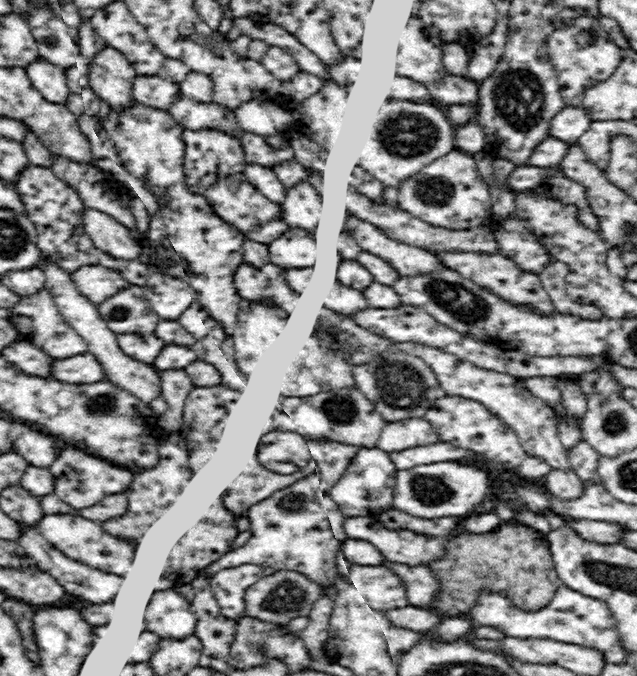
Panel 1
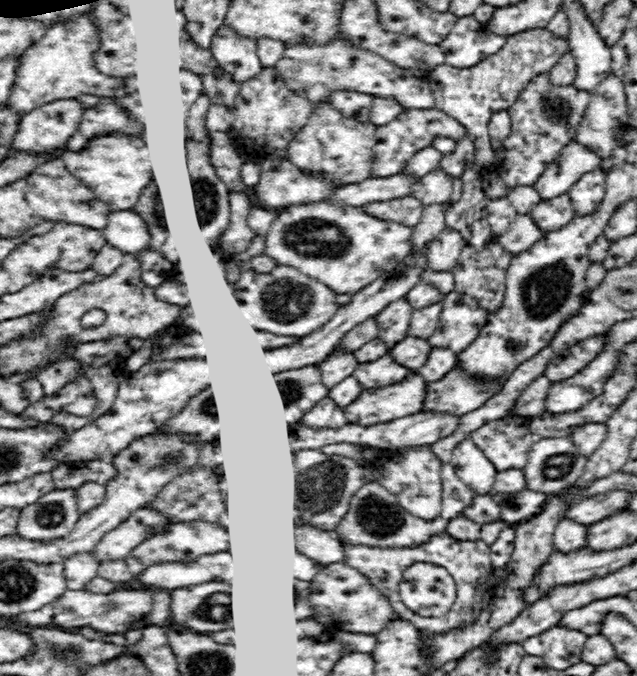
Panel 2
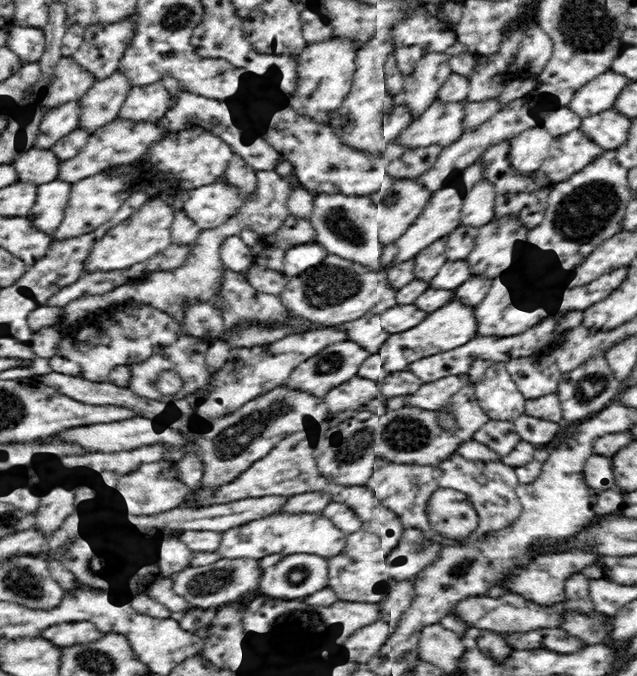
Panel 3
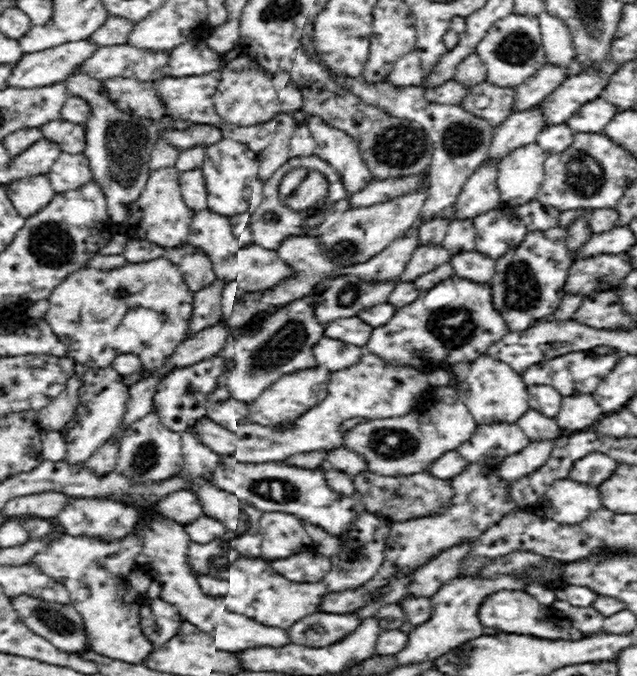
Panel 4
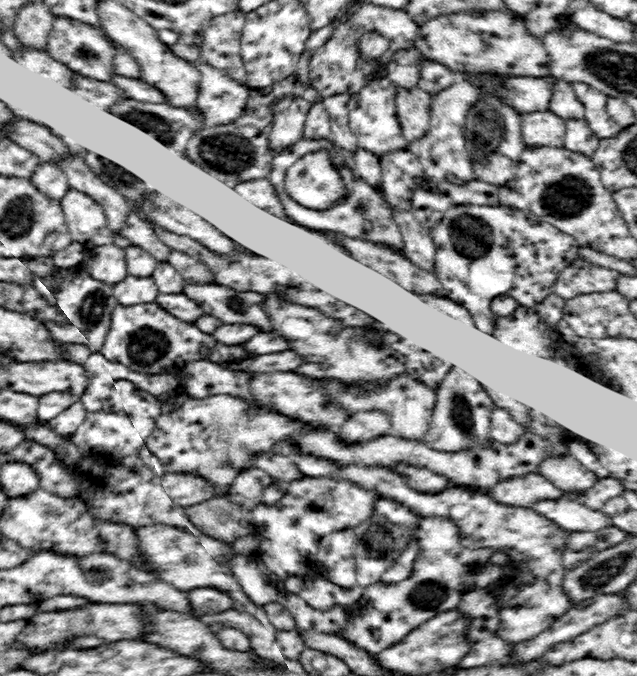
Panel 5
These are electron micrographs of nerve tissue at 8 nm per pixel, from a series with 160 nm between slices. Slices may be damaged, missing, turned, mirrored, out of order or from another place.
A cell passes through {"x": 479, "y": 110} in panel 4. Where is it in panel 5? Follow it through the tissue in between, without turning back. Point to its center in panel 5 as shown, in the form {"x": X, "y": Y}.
{"x": 91, "y": 95}

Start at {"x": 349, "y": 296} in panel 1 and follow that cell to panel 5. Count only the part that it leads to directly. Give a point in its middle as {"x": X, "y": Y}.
{"x": 144, "y": 339}

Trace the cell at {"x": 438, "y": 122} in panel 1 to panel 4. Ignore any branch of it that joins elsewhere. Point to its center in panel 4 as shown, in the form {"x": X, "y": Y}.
{"x": 332, "y": 144}

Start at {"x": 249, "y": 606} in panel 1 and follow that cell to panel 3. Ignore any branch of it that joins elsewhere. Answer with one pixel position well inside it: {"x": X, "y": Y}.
{"x": 441, "y": 647}

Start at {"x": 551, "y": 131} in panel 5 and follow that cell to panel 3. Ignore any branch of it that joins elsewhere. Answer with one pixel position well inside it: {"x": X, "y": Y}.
{"x": 52, "y": 199}

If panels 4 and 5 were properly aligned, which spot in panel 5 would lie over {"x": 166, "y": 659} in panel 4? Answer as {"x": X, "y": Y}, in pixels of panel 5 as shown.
{"x": 456, "y": 651}

